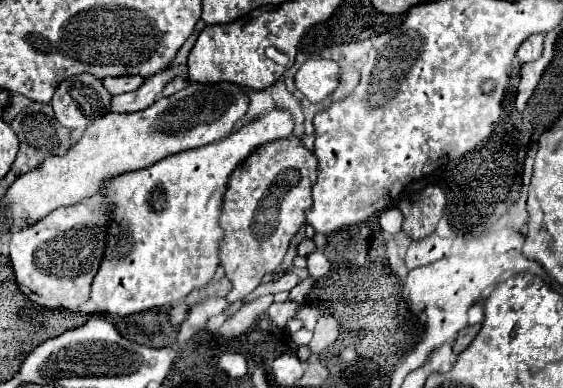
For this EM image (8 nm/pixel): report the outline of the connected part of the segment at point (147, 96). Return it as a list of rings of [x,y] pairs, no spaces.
[[[171,64],[165,70],[157,72],[155,76],[149,76],[141,84],[141,88],[137,88],[133,92],[125,92],[125,94],[115,96],[111,112],[137,112],[137,110],[143,110],[143,108],[151,106],[157,100],[157,96],[161,94],[161,90],[165,88],[165,84],[171,82],[181,72],[185,72],[183,64],[179,64],[179,66]]]

